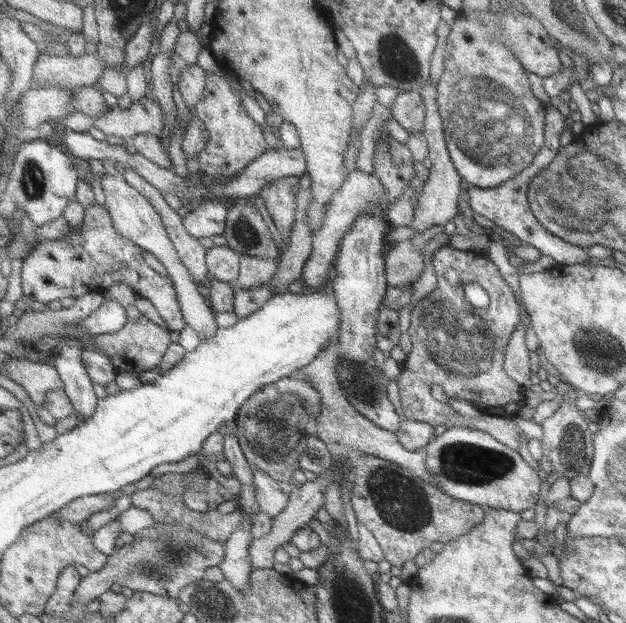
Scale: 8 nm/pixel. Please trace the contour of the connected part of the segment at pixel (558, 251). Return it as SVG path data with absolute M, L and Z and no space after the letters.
M551 103L545 106L545 131L544 146L535 154L533 161L525 167L521 173L513 178L501 183L498 187L490 189L480 189L471 187L467 191L467 203L471 207L473 214L482 215L485 219L494 222L499 228L509 232L523 242L523 245L530 245L539 250L542 255L549 256L555 260L556 264L581 265L587 264L590 258L587 249L576 247L566 243L563 239L546 231L533 216L528 203L528 188L534 177L543 171L545 167L553 161L559 151L559 137L565 130L565 116L559 112Z

